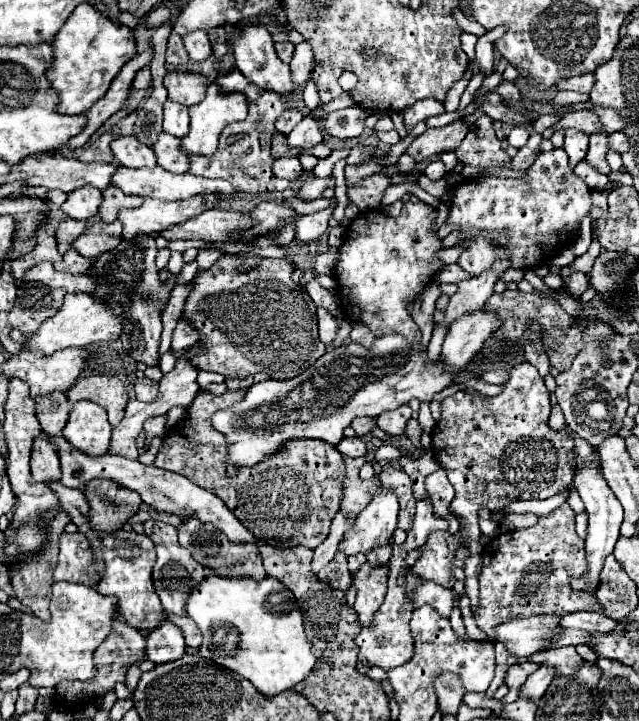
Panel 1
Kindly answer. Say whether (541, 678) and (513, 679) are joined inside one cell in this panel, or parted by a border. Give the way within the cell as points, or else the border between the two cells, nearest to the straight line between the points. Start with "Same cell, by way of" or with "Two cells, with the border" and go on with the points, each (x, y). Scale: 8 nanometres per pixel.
Two cells, with the border (519, 696), (521, 686), (523, 686), (525, 680), (527, 680), (527, 678), (533, 672), (535, 672), (535, 670), (538, 670), (540, 665)

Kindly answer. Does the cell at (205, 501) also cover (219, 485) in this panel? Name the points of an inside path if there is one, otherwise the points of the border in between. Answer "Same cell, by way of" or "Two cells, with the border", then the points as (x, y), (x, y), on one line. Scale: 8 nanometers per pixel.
Two cells, with the border (177, 474), (182, 474), (197, 486), (206, 488), (215, 496), (218, 496), (227, 505), (227, 508), (233, 512), (235, 518), (241, 521)

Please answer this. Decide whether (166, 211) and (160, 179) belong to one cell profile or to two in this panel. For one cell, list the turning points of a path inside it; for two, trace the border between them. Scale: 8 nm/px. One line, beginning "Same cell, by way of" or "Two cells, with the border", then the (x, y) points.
Two cells, with the border (144, 197), (158, 198), (159, 200), (166, 201), (186, 200), (197, 194), (217, 194), (220, 197)

